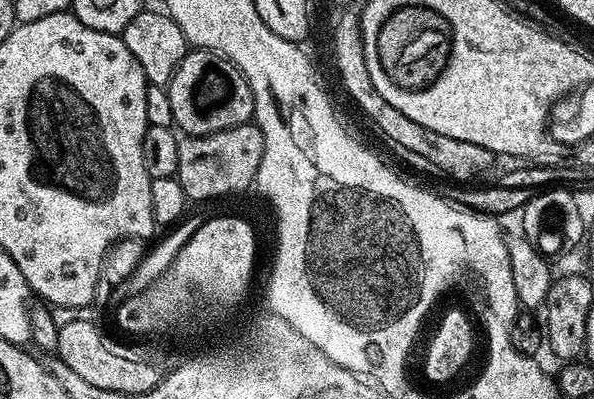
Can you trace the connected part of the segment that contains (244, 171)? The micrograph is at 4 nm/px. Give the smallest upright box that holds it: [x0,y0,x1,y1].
[177,122,263,203]

